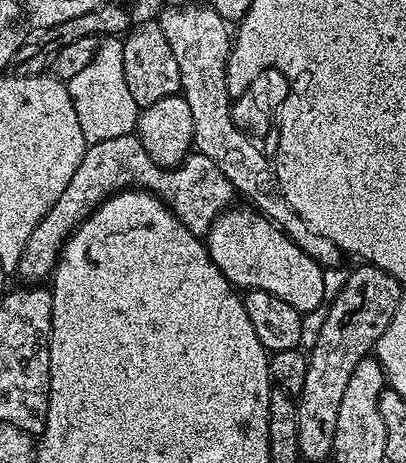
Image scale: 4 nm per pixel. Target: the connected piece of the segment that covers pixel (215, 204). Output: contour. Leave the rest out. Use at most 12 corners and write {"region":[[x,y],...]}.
{"region":[[135,132],[93,141],[16,268],[51,278],[64,243],[108,197],[154,194],[199,238],[233,204],[192,151],[159,166]]}

